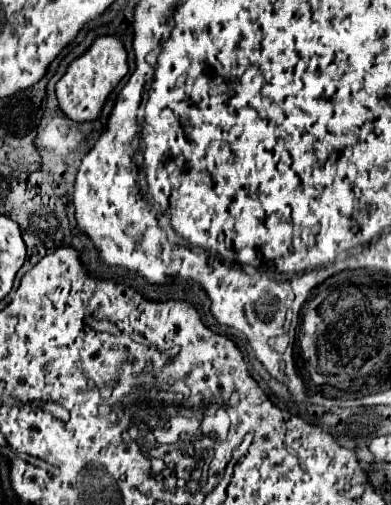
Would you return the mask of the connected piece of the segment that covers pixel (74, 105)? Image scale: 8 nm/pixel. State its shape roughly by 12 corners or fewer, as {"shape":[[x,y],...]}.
{"shape":[[115,36],[95,42],[55,84],[63,114],[95,120],[125,74]]}

